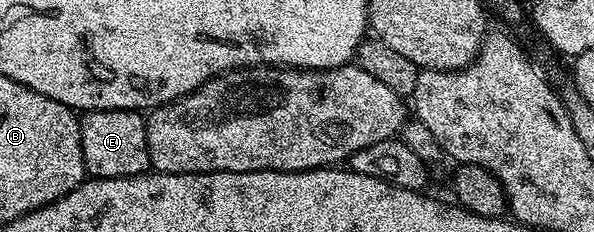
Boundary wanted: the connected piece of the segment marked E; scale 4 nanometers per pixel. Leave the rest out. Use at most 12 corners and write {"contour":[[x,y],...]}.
{"contour":[[95,110],[79,121],[87,176],[151,168],[139,110]]}

